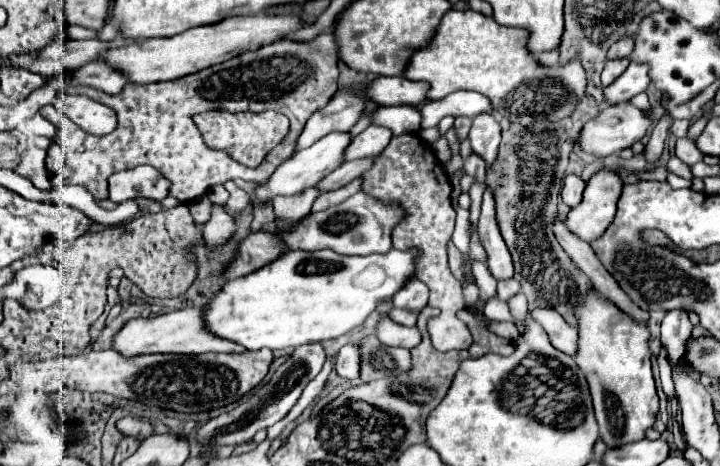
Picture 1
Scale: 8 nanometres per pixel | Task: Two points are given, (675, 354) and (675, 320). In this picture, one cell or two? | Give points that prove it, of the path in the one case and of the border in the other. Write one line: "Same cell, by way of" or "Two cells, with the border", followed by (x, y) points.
Same cell, by way of (669, 336)

